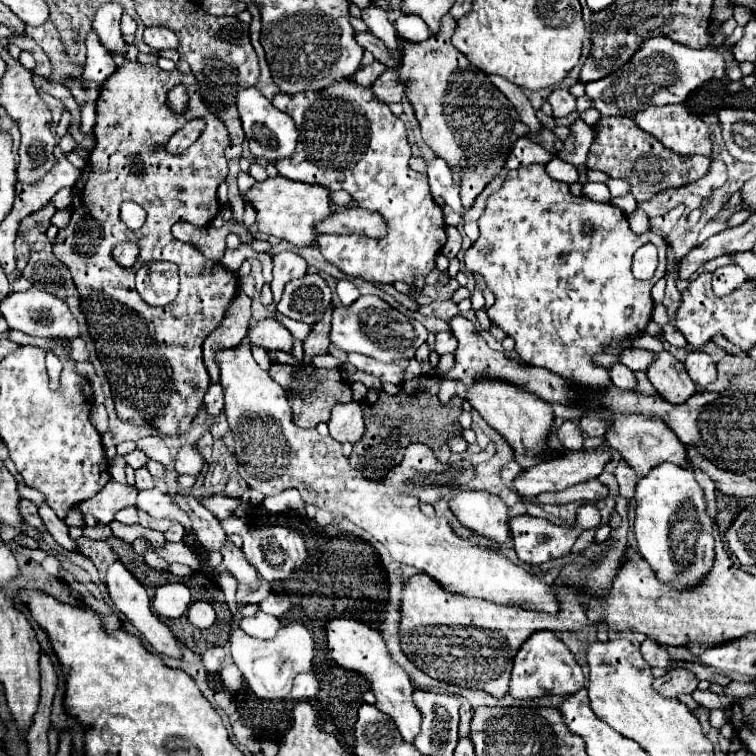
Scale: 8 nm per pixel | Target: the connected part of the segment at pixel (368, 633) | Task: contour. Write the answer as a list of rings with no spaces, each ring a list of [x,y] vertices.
[[[341,616],[329,622],[327,626],[327,646],[331,652],[331,658],[335,664],[347,668],[347,670],[355,670],[359,674],[363,674],[369,682],[371,682],[371,690],[375,692],[375,706],[389,714],[401,736],[405,738],[405,742],[415,742],[415,738],[421,732],[421,712],[417,710],[413,698],[411,698],[411,680],[405,674],[405,670],[401,670],[401,666],[397,666],[397,662],[393,660],[393,656],[389,654],[385,642],[381,640],[381,636],[371,630],[369,626],[365,626],[359,620],[353,620],[349,616]]]

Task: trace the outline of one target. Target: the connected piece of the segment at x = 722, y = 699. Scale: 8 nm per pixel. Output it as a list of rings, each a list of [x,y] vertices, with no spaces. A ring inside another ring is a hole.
[[[695,690],[693,698],[695,698],[695,702],[699,702],[701,706],[705,706],[709,710],[713,710],[713,708],[727,708],[729,706],[729,698],[727,696],[717,696],[711,690],[705,690],[705,692],[703,690]]]

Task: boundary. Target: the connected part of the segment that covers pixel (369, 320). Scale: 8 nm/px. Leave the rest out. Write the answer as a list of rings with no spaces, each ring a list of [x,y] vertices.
[[[359,296],[353,304],[333,310],[329,340],[345,352],[359,352],[381,362],[393,362],[415,356],[415,350],[427,340],[427,330],[421,322],[401,314],[379,296]]]

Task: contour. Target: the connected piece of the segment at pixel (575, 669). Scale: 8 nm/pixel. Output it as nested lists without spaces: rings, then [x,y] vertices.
[[[537,632],[531,634],[525,640],[525,646],[521,646],[515,662],[513,662],[513,672],[511,672],[511,688],[509,694],[513,698],[525,700],[525,698],[539,698],[539,696],[549,696],[549,694],[561,694],[569,696],[575,694],[585,686],[585,676],[581,666],[577,664],[575,656],[567,650],[567,646],[555,638],[553,632]]]

